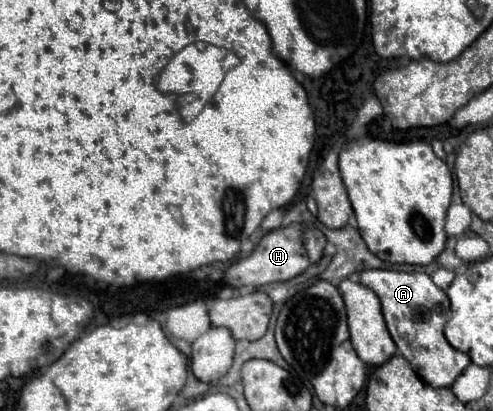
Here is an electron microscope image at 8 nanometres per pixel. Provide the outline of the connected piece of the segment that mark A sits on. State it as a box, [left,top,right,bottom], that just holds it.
[359,269,471,389]

